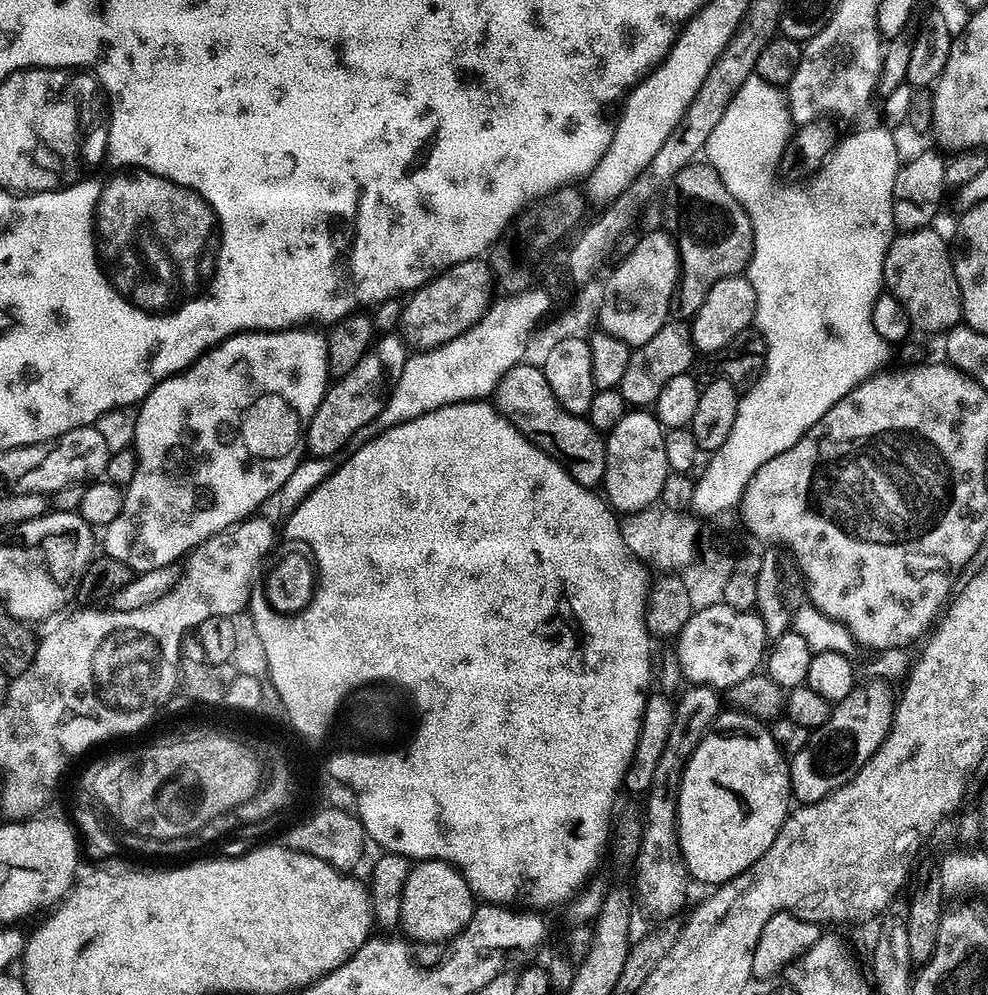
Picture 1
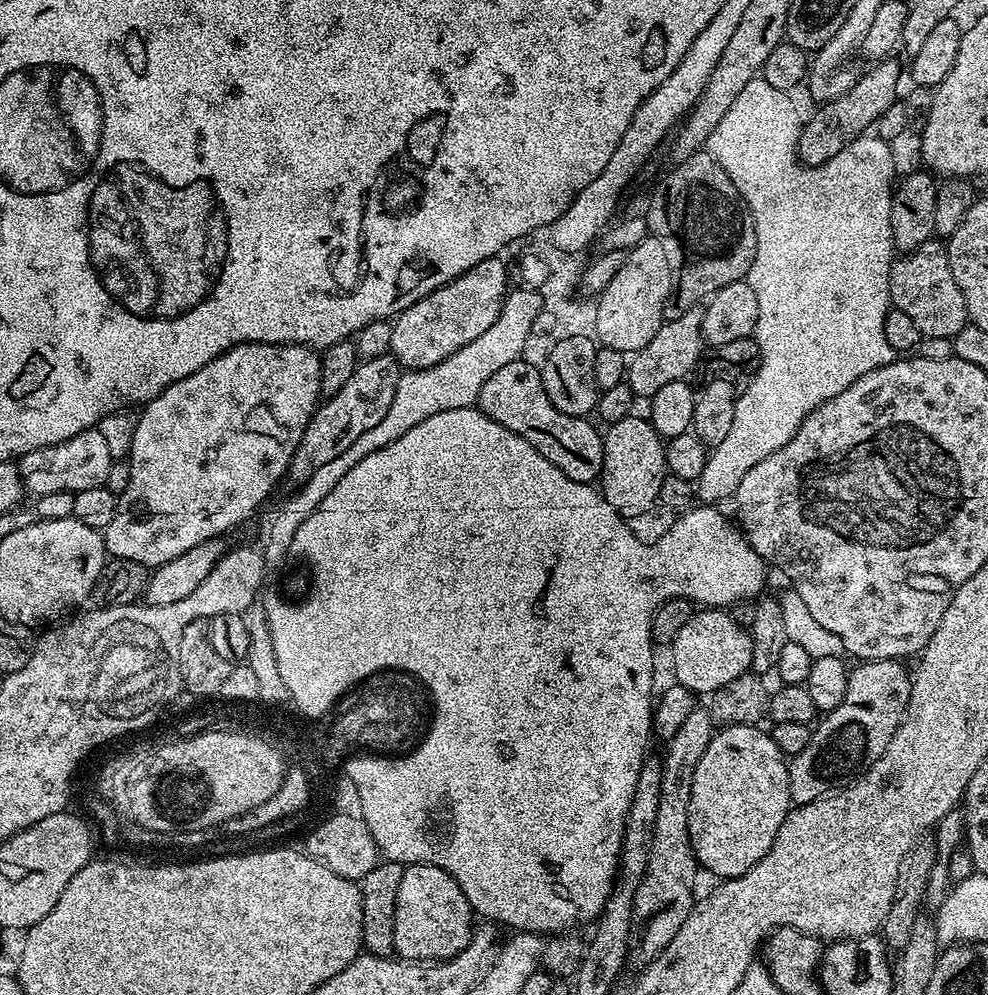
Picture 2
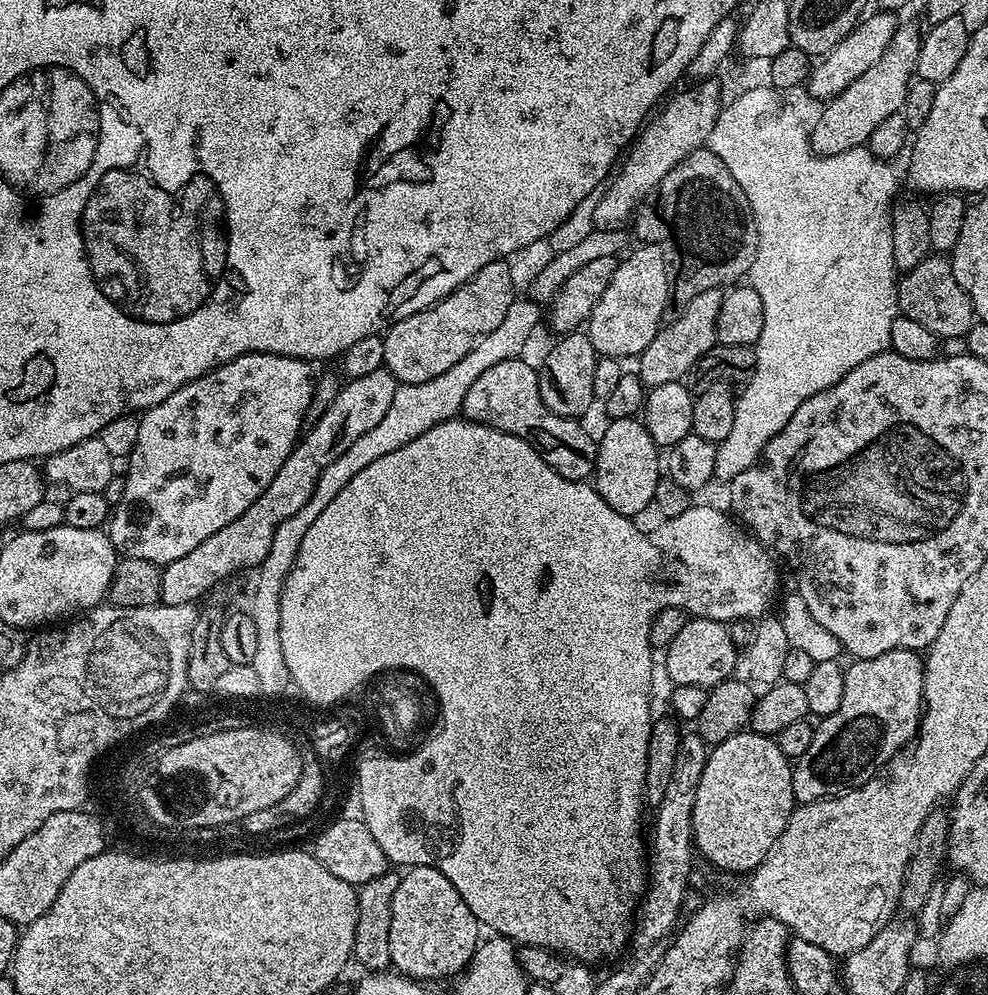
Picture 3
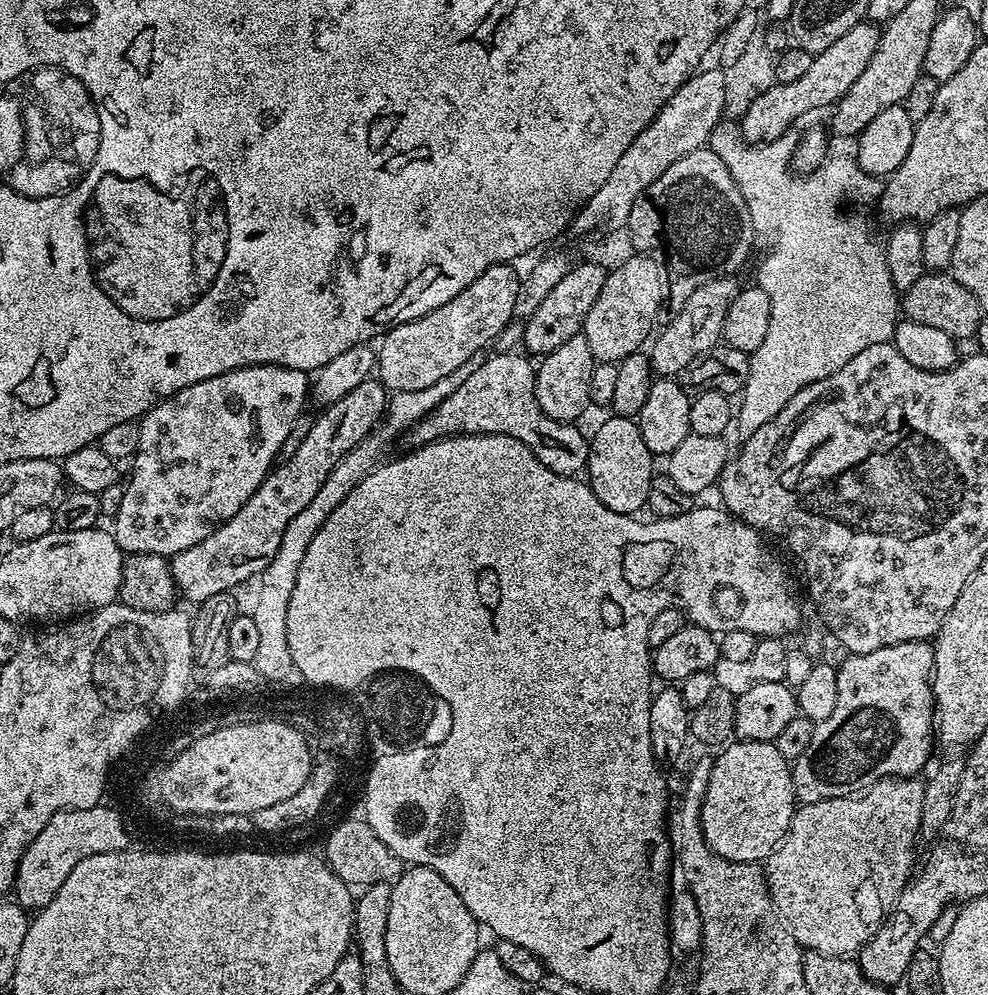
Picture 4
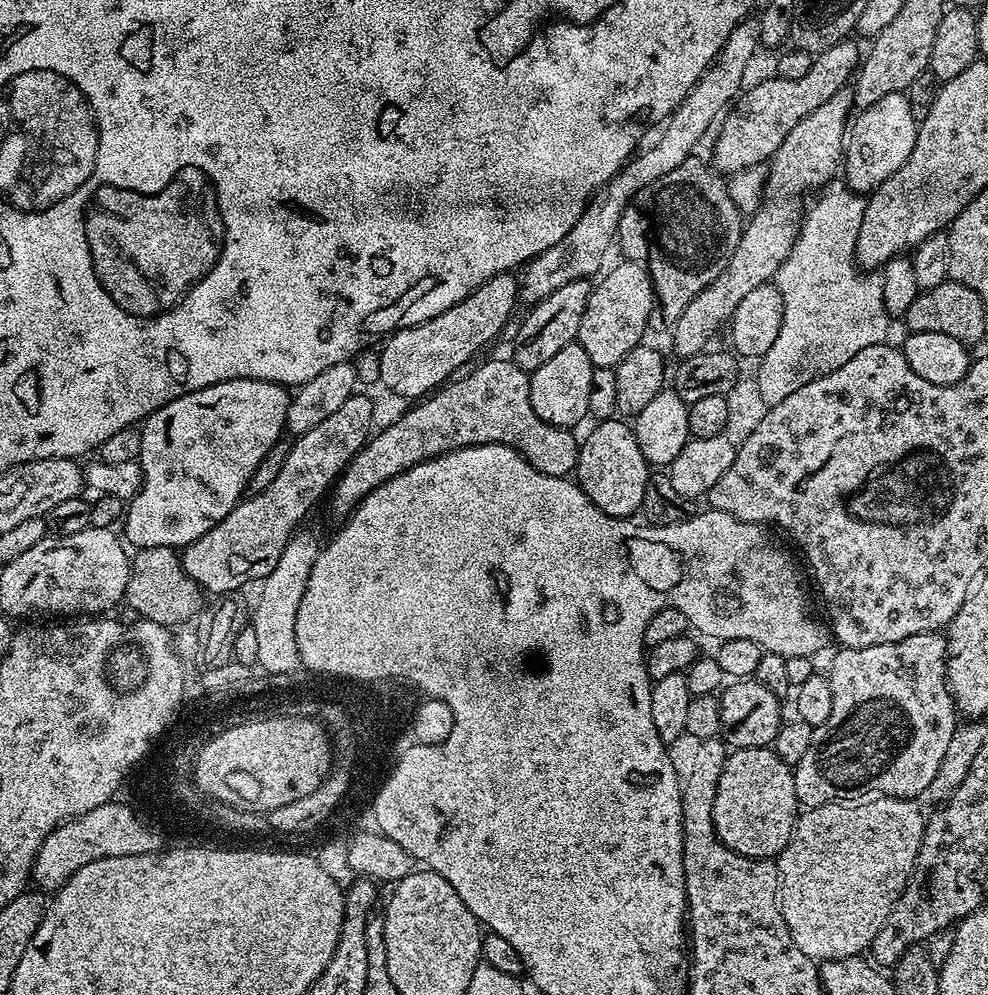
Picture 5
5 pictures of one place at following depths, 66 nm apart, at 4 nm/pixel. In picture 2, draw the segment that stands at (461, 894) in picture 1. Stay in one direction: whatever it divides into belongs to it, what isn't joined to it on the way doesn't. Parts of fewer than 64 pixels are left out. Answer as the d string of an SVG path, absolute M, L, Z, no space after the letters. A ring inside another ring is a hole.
M407 865L398 885L398 902L394 906L394 952L409 962L443 962L458 955L472 941L474 913L466 894L438 866Z

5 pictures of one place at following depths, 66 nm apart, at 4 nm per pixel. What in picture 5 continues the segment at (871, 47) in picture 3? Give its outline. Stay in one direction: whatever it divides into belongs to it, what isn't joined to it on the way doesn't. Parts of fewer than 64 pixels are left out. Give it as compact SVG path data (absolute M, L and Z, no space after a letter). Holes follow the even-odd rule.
M845 38L830 46L830 50L819 53L803 78L772 75L768 80L745 87L719 125L716 144L712 148L711 167L721 174L735 174L746 168L767 165L778 146L786 142L786 134L790 134L806 114L814 114L822 102L830 102L830 98L834 98L834 94L853 79L862 63L862 48L855 42L855 39Z

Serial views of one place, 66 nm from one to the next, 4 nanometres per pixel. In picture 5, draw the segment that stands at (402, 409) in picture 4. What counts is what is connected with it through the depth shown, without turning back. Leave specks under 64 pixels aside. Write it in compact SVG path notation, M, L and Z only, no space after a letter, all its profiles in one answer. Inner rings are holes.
M301 526L286 542L286 550L282 550L282 558L278 558L278 566L270 570L270 574L259 581L260 597L256 600L256 608L250 612L250 626L258 641L258 658L256 664L261 673L286 675L301 667L298 654L298 642L294 634L294 622L298 602L302 602L302 594L306 590L306 582L310 578L310 570L322 547L322 540L309 526Z

